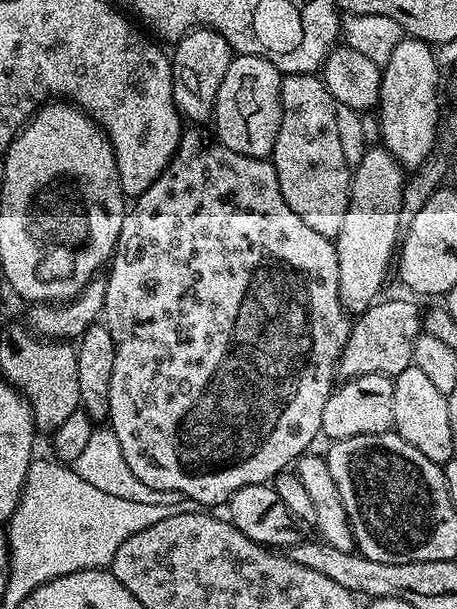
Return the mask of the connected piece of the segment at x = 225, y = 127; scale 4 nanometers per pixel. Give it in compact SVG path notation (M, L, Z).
M258 55L233 56L230 67L226 67L226 79L222 79L222 87L218 87L214 114L216 140L230 147L230 151L238 151L238 155L271 158L280 126L281 76L274 63Z

